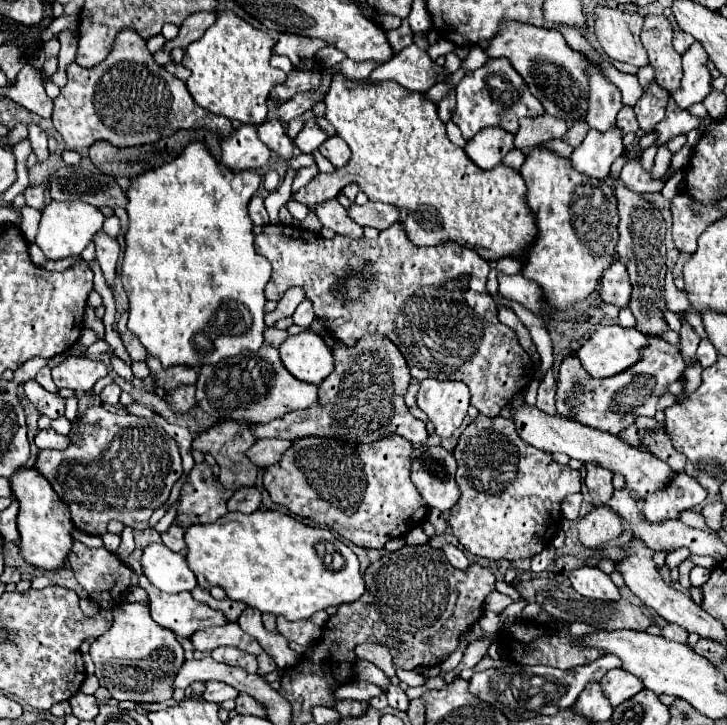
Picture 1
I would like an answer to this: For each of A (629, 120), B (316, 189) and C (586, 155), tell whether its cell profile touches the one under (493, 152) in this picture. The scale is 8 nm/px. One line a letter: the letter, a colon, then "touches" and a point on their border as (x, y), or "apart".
A: apart
B: touches (476, 164)
C: apart

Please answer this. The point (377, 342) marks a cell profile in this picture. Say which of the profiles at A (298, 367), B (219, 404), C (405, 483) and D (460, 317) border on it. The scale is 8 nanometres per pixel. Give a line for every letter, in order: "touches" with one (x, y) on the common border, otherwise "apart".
A: touches (332, 369)
B: touches (291, 411)
C: touches (357, 442)
D: touches (388, 340)

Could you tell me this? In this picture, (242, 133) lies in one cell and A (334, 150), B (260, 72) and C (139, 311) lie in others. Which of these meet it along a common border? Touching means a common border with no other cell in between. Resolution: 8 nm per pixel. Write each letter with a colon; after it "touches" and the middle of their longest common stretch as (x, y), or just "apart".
A: apart
B: touches (249, 124)
C: touches (236, 170)

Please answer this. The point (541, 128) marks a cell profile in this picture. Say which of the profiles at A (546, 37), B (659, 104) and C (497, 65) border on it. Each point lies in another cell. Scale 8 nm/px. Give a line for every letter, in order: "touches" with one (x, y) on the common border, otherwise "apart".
A: touches (557, 116)
B: apart
C: touches (526, 117)

